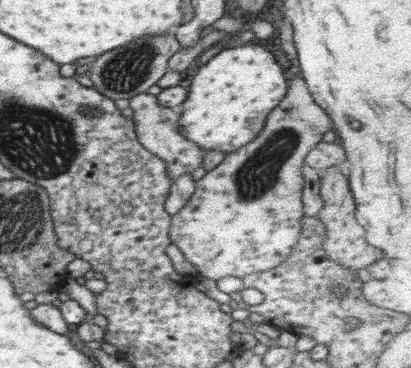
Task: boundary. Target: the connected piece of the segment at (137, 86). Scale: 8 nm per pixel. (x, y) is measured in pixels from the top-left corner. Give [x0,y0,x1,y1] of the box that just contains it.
[83,32,182,99]

